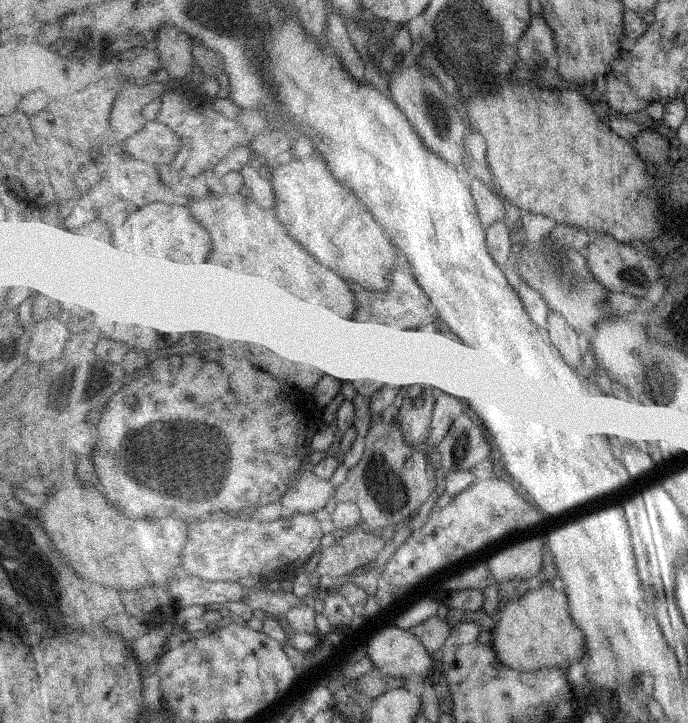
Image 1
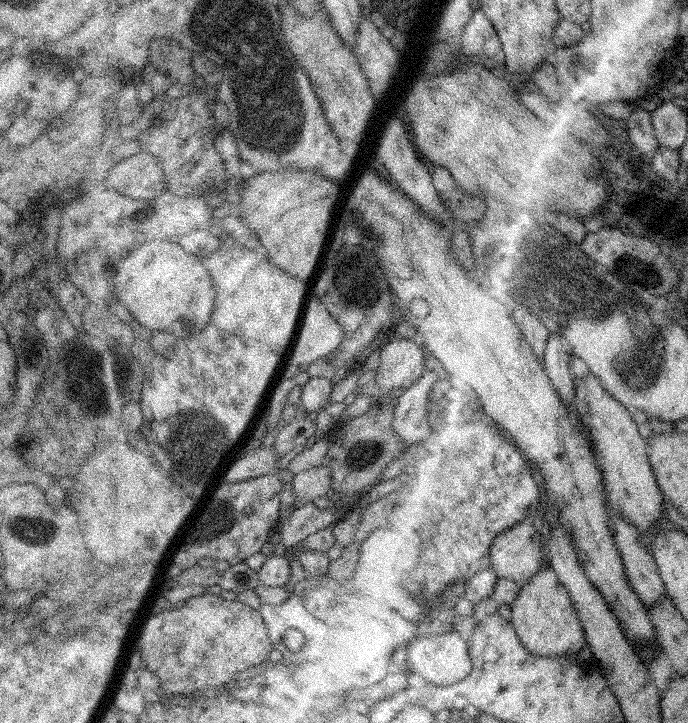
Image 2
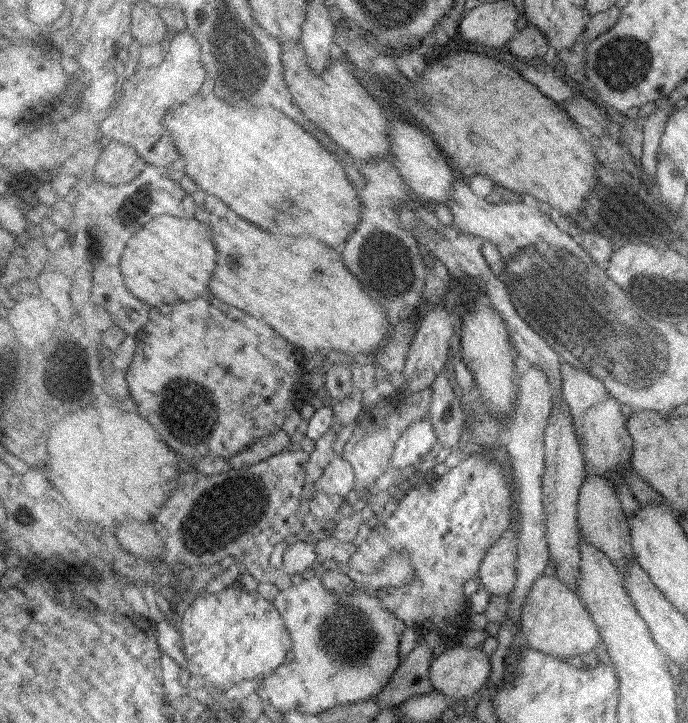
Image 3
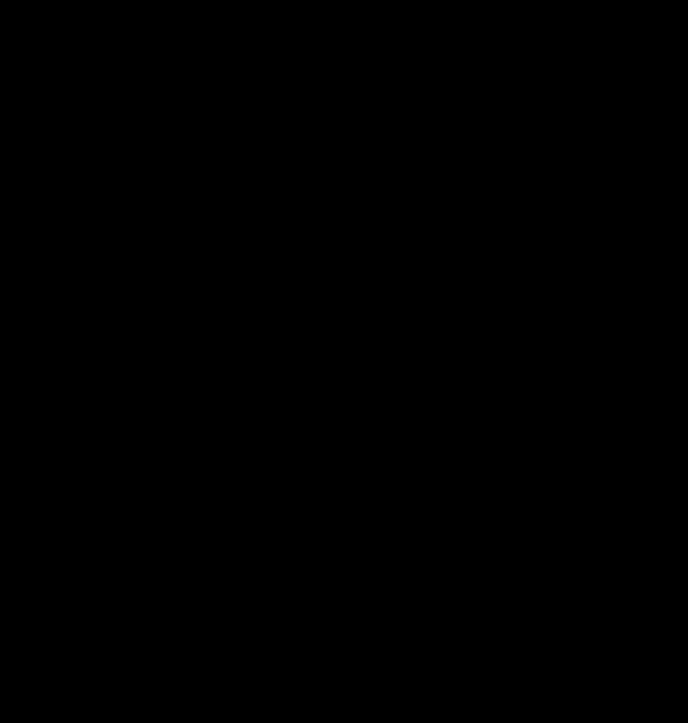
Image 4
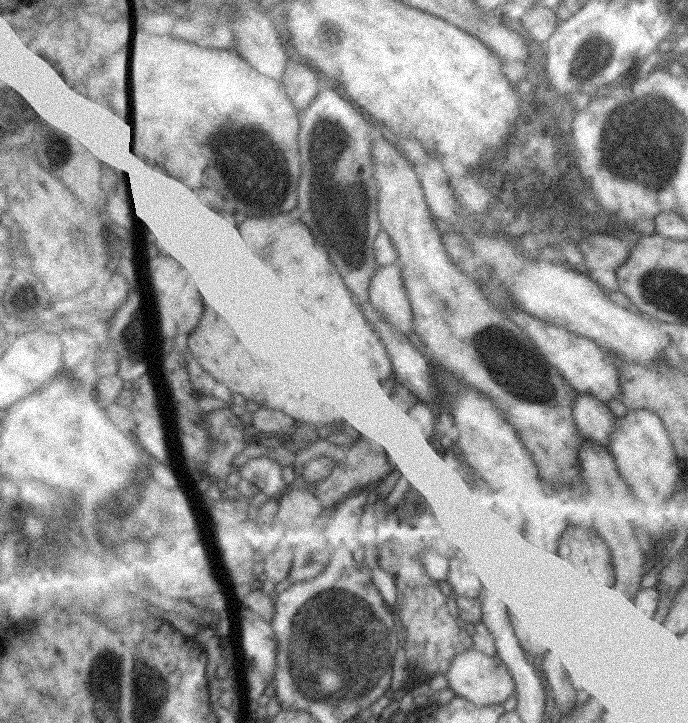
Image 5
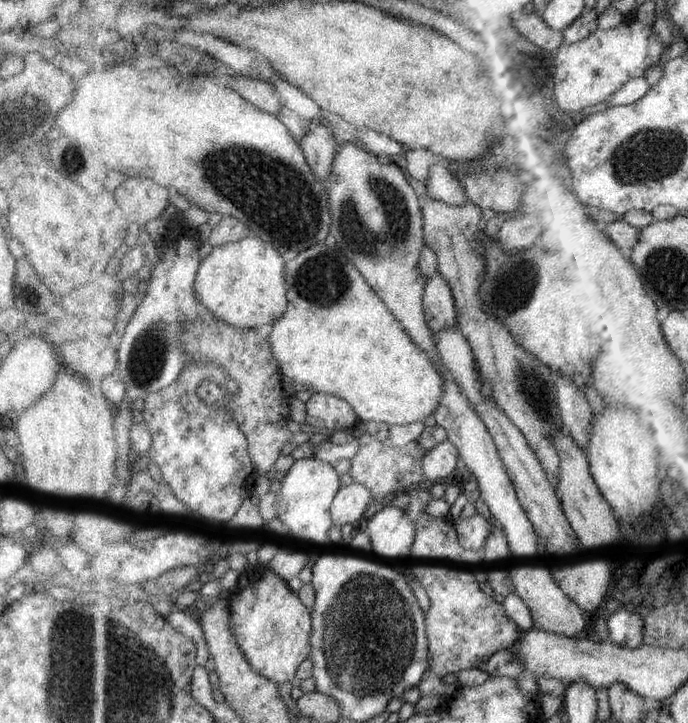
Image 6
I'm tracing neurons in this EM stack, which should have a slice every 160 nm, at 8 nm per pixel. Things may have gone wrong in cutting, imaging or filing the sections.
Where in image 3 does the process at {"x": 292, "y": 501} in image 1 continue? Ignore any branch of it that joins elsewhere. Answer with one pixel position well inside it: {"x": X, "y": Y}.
{"x": 274, "y": 444}

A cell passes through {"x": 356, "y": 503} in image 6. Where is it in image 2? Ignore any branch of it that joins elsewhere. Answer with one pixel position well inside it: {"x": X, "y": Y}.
{"x": 312, "y": 484}

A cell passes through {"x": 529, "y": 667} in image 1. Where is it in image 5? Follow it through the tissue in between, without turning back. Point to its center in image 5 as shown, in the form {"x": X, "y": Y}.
{"x": 586, "y": 560}

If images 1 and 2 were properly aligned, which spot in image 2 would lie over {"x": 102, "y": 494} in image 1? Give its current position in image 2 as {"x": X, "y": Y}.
{"x": 144, "y": 484}

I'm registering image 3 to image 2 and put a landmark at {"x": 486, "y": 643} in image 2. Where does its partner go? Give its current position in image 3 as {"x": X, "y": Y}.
{"x": 488, "y": 657}

